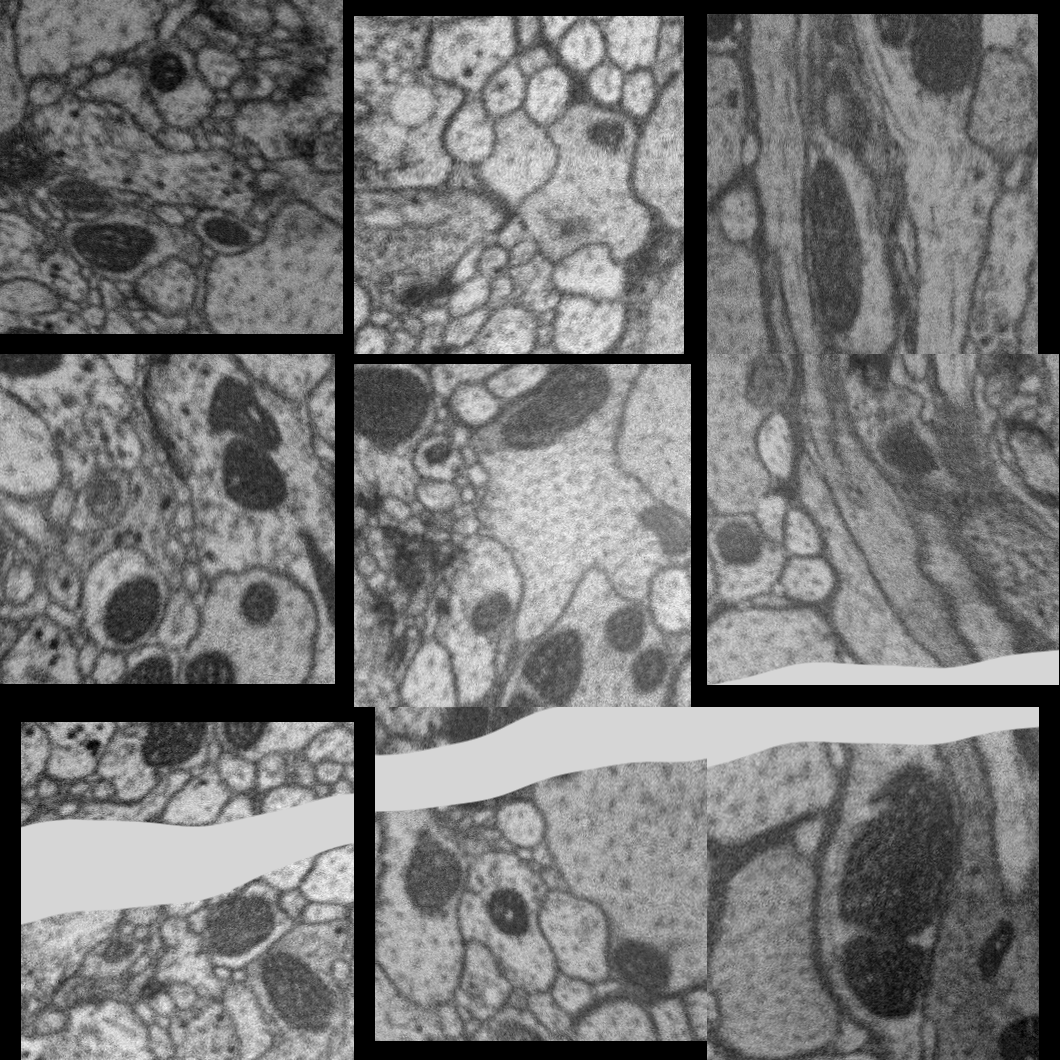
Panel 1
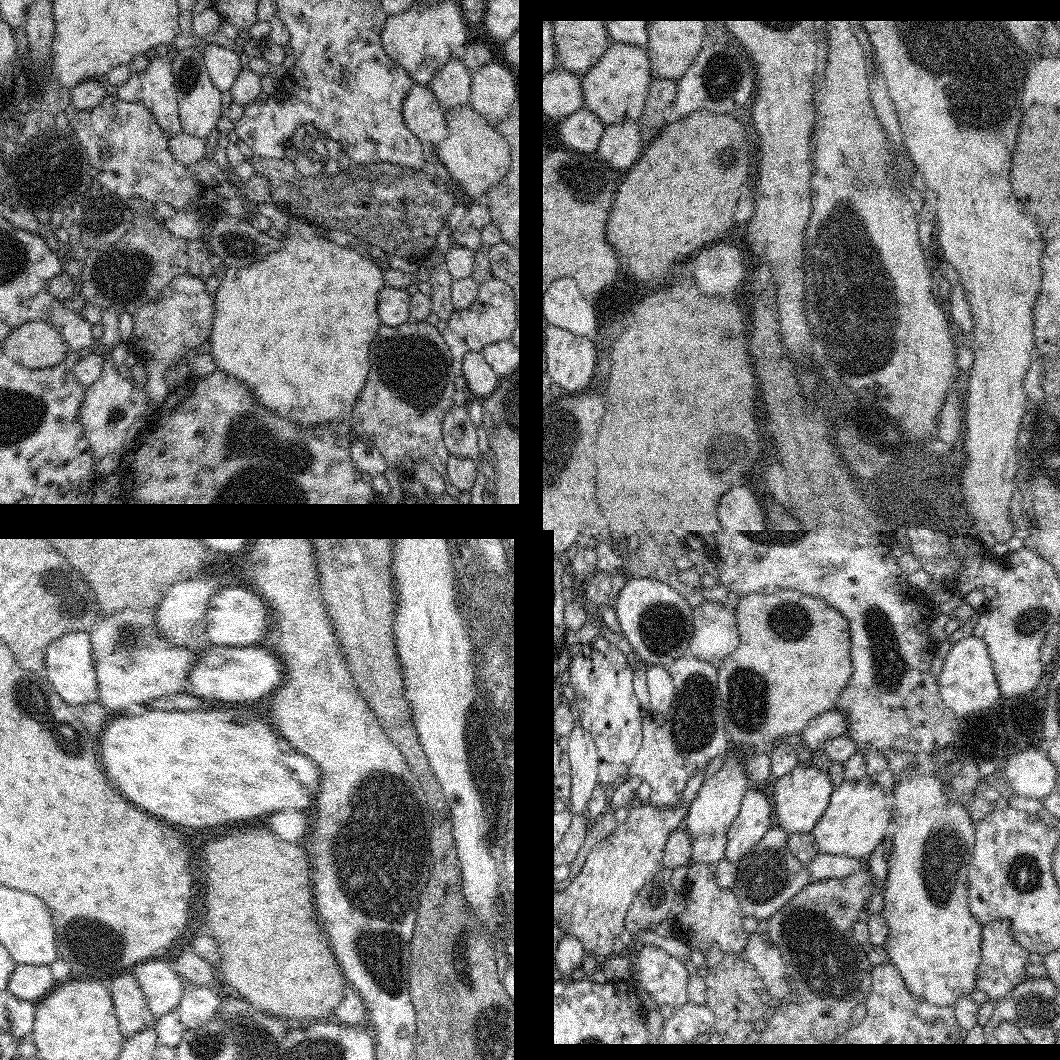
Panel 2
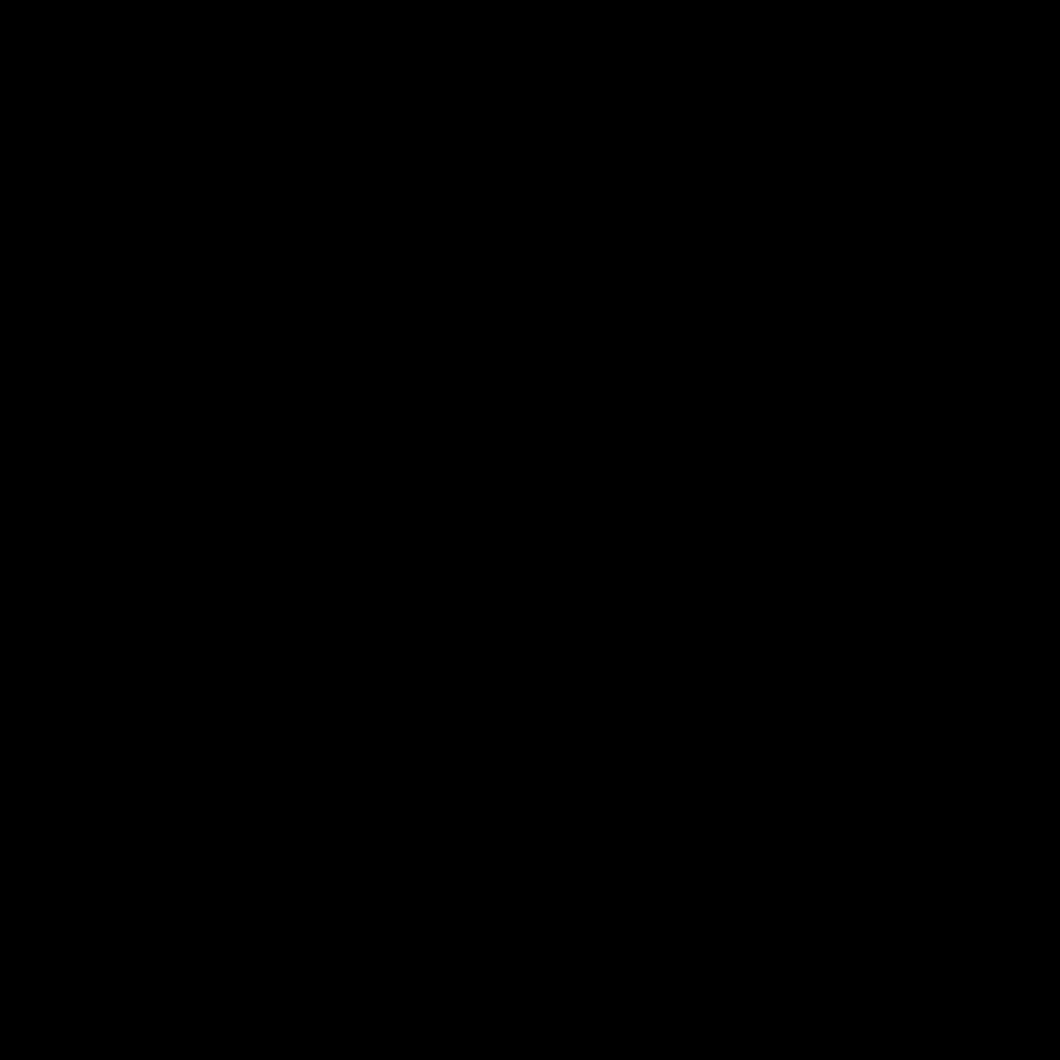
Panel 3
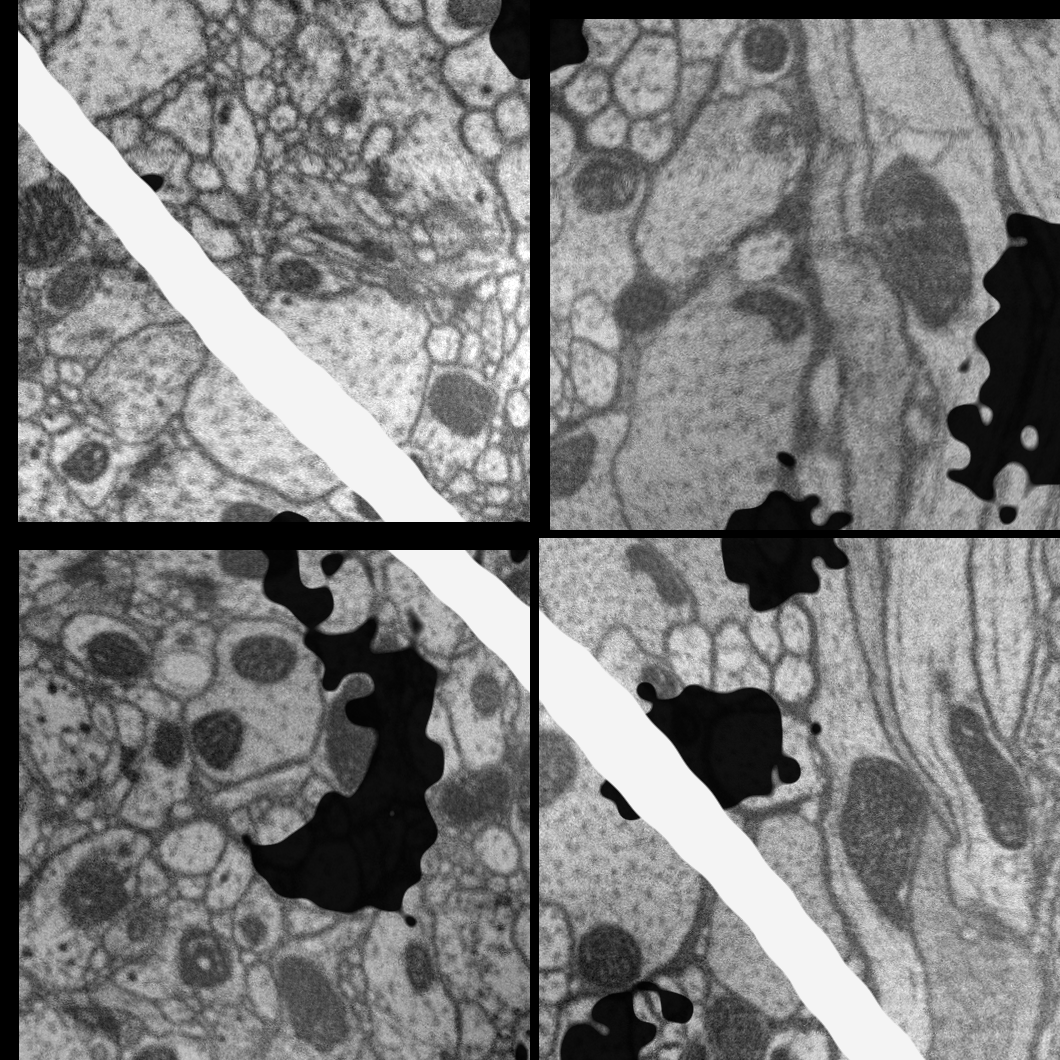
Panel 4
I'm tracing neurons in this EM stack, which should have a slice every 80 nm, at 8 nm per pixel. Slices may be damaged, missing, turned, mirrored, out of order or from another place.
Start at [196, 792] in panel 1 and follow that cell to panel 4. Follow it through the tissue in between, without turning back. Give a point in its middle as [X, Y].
[188, 848]

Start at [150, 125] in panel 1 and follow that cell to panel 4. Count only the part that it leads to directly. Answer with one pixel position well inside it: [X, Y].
[188, 117]

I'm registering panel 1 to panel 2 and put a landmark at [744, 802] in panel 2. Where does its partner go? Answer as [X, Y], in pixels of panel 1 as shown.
[223, 809]

